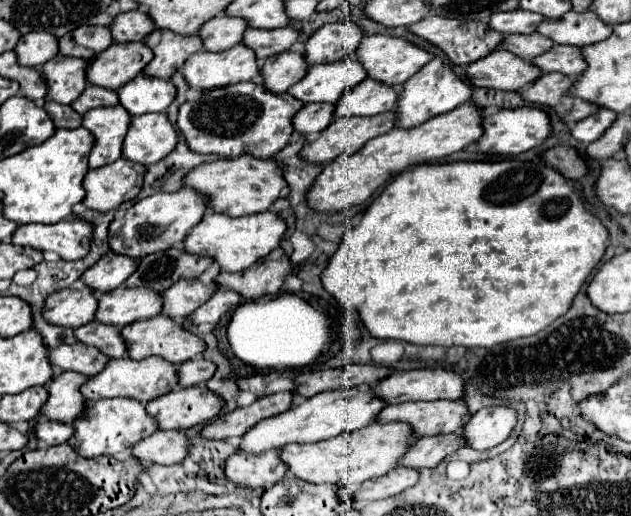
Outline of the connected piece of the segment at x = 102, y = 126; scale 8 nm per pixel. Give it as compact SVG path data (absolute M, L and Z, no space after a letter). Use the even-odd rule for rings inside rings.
M122 105L94 109L84 115L82 125L94 135L94 149L90 153L90 169L114 163L122 157L122 139L130 127L130 115Z

